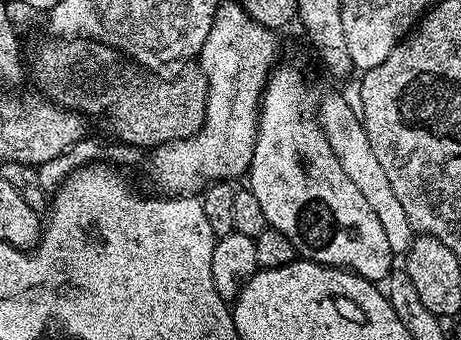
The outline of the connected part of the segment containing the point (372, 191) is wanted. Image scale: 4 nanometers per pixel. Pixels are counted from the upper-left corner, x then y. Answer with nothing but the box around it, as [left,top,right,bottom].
[318,95,414,256]

